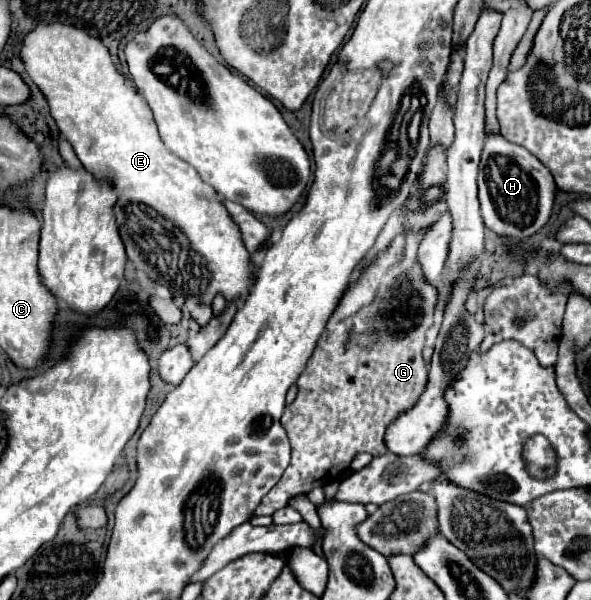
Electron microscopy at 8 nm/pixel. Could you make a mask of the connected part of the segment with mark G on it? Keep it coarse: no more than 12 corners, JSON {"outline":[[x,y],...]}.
{"outline":[[420,234],[344,294],[282,414],[254,512],[334,482],[418,404],[436,288]]}

